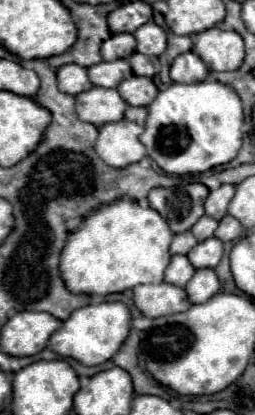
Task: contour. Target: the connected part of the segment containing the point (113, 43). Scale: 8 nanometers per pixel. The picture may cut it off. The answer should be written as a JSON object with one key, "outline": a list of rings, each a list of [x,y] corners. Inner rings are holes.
{"outline":[[[113,34],[109,40],[101,46],[103,60],[119,60],[129,58],[137,48],[137,40],[133,34]]]}

